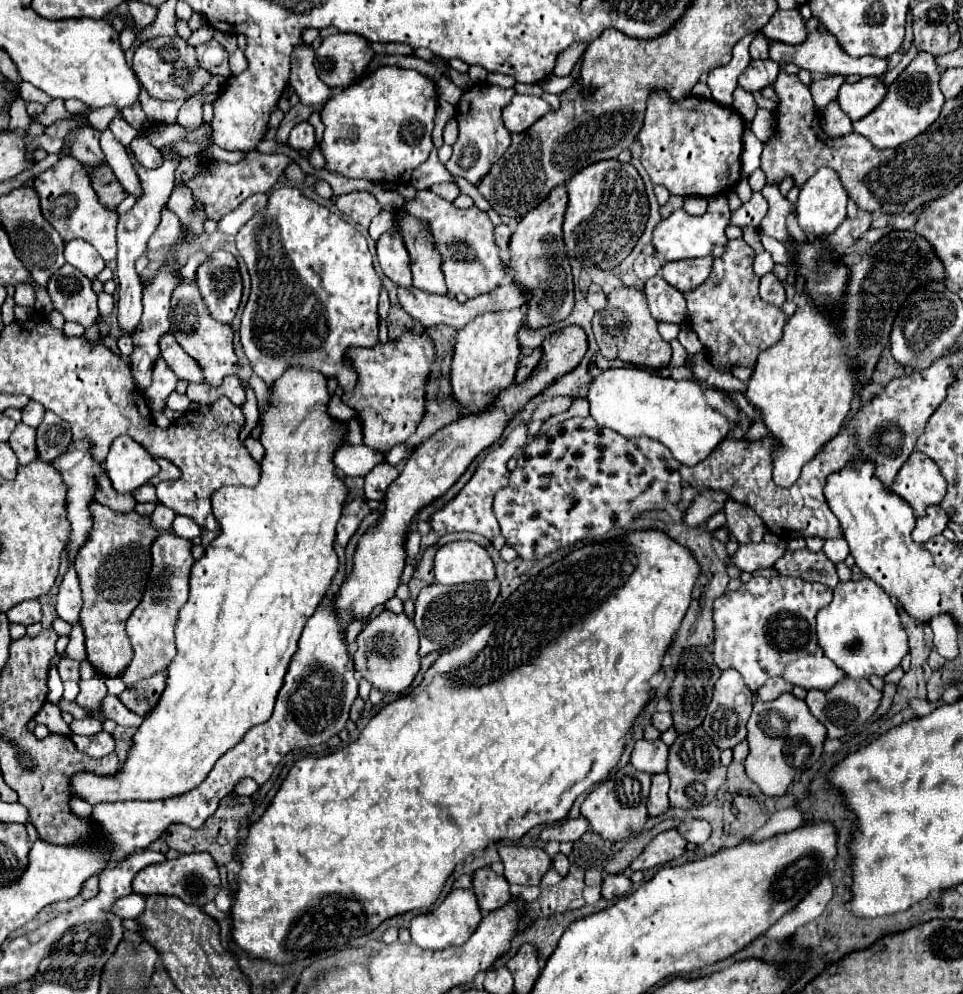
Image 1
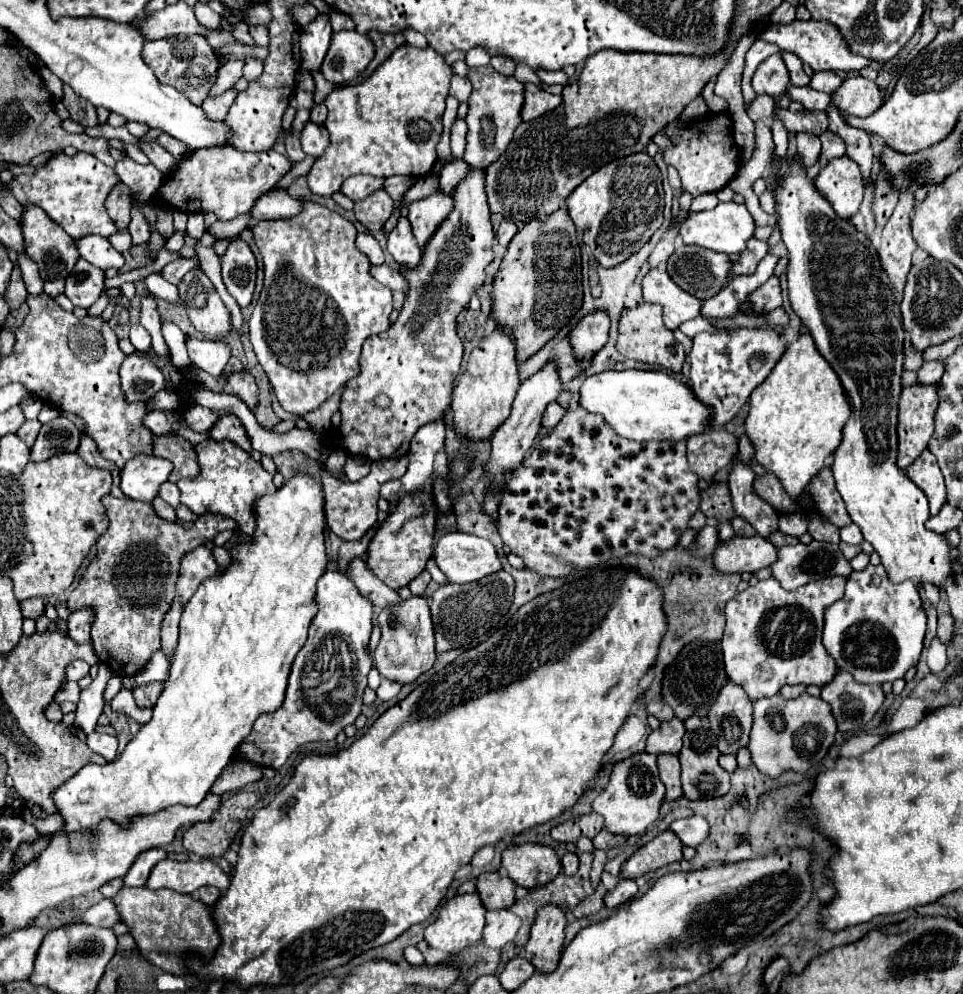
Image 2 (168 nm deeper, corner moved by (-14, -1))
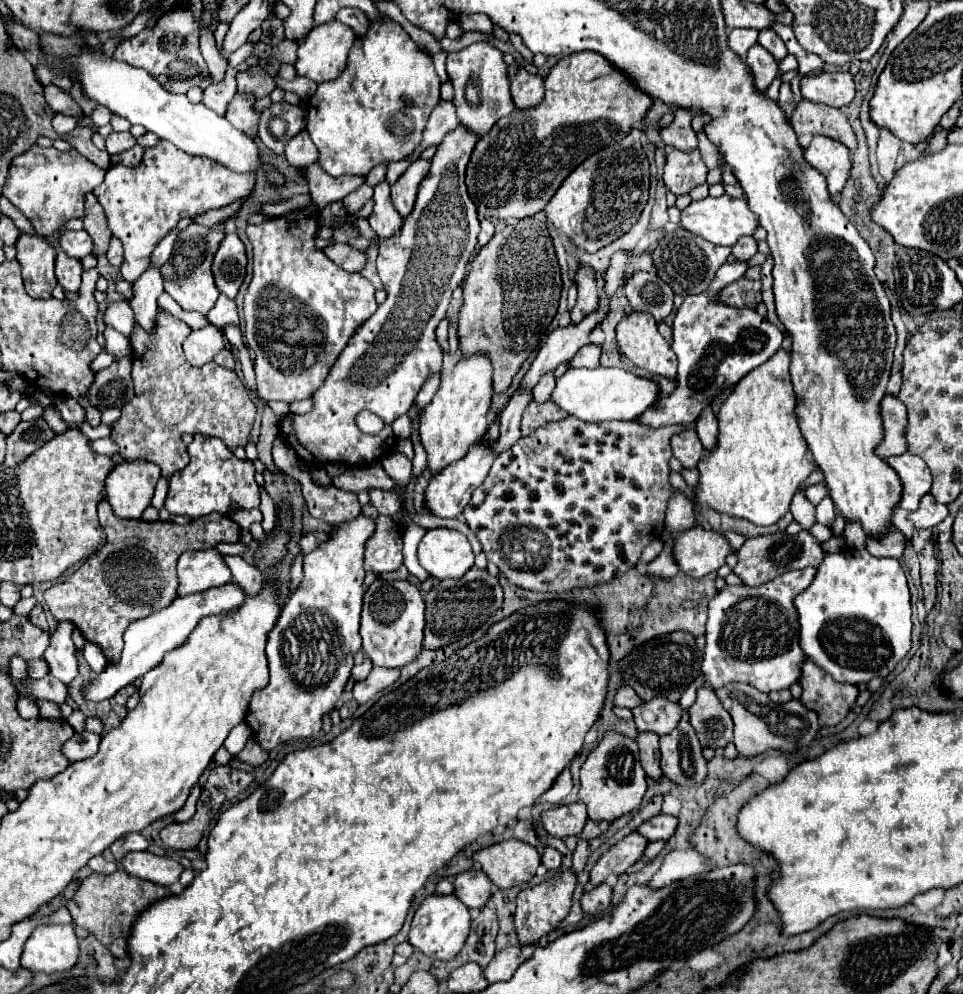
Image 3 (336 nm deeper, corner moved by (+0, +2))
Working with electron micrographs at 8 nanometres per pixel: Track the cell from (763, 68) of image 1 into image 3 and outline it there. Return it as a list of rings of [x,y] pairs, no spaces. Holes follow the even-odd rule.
[[[752,45],[746,53],[746,63],[754,73],[754,81],[756,87],[760,91],[766,91],[768,85],[772,83],[772,79],[778,75],[778,63],[772,57],[772,53],[768,53],[762,45]]]

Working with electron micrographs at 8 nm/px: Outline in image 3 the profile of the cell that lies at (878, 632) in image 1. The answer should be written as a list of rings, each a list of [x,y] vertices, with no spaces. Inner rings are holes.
[[[842,549],[838,553],[826,553],[816,567],[812,585],[794,597],[800,623],[800,647],[808,659],[820,669],[842,683],[868,683],[874,677],[886,677],[910,651],[910,591],[906,575],[898,559],[874,557],[866,549]]]

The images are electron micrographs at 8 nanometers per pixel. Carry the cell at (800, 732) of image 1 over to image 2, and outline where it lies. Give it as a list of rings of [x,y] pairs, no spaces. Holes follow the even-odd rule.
[[[776,694],[774,698],[762,698],[754,702],[754,724],[748,748],[752,752],[752,762],[756,768],[764,776],[776,780],[788,770],[806,774],[812,766],[820,764],[834,742],[834,734],[836,720],[824,700],[812,698],[808,694],[786,700]]]

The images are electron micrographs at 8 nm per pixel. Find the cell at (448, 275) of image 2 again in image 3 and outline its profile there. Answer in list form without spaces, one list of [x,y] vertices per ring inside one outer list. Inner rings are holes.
[[[458,125],[454,131],[450,131],[446,137],[444,137],[444,141],[438,145],[438,151],[434,153],[434,157],[432,157],[432,167],[430,167],[430,171],[428,171],[428,175],[424,177],[424,181],[420,183],[420,189],[418,189],[418,197],[416,197],[416,203],[414,203],[414,209],[412,209],[412,213],[404,219],[404,223],[402,223],[402,229],[396,233],[396,237],[392,237],[392,239],[386,239],[386,241],[382,241],[380,243],[380,253],[378,253],[378,259],[376,259],[376,265],[378,265],[378,275],[380,275],[380,279],[382,279],[382,283],[384,283],[384,287],[386,287],[386,291],[388,291],[388,297],[386,297],[386,301],[382,303],[382,305],[378,305],[378,309],[376,309],[376,313],[360,327],[360,329],[356,329],[356,333],[350,337],[350,341],[348,341],[348,345],[342,349],[342,353],[340,353],[340,357],[334,361],[334,365],[330,367],[330,371],[328,371],[328,375],[326,375],[326,379],[324,379],[324,383],[320,385],[320,389],[312,395],[312,403],[314,403],[314,407],[312,407],[312,411],[308,411],[308,413],[304,413],[304,415],[292,415],[292,413],[288,413],[284,419],[282,419],[282,423],[278,423],[278,429],[282,431],[282,437],[288,441],[288,445],[296,451],[296,455],[304,461],[304,463],[308,463],[308,465],[324,465],[324,463],[346,463],[346,465],[362,465],[362,463],[374,463],[374,461],[378,461],[384,453],[390,453],[392,451],[392,447],[394,447],[394,443],[396,443],[396,439],[394,439],[394,433],[392,433],[392,429],[390,429],[390,425],[392,425],[392,421],[394,419],[398,419],[400,415],[404,415],[404,413],[408,413],[408,409],[414,405],[414,399],[416,399],[416,395],[418,395],[418,391],[422,389],[422,385],[424,385],[424,381],[426,381],[426,377],[428,375],[432,375],[432,373],[440,373],[440,369],[442,369],[442,349],[440,349],[440,345],[436,343],[436,335],[434,335],[434,329],[436,329],[436,325],[444,319],[444,315],[446,315],[446,309],[448,309],[448,303],[450,303],[450,297],[452,297],[452,291],[458,287],[458,285],[462,285],[462,281],[464,281],[464,277],[466,277],[466,265],[468,265],[468,257],[470,257],[470,253],[474,251],[474,247],[476,247],[476,243],[478,243],[478,231],[480,231],[480,223],[478,223],[478,217],[476,217],[476,205],[472,203],[472,199],[468,197],[468,189],[466,189],[466,183],[464,183],[464,171],[466,171],[466,165],[468,165],[468,157],[472,155],[472,149],[474,149],[474,145],[476,145],[476,141],[478,141],[478,137],[472,133],[472,131],[468,131],[464,125]],[[362,409],[368,409],[368,411],[372,411],[372,413],[376,413],[378,417],[382,417],[382,421],[384,421],[384,429],[378,433],[378,435],[364,435],[358,427],[356,427],[356,423],[354,423],[354,417],[362,411]]]

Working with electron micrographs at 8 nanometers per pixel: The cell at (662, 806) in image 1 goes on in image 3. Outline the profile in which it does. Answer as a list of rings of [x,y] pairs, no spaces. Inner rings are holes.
[[[640,731],[638,737],[638,747],[640,747],[640,763],[648,777],[658,779],[662,777],[660,771],[660,751],[658,751],[658,735],[652,731]]]

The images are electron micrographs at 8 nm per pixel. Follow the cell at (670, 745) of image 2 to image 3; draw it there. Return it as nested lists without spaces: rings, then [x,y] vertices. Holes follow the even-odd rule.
[[[654,697],[652,701],[634,707],[632,715],[638,731],[654,731],[658,735],[666,735],[678,725],[682,717],[682,707],[680,703],[672,703],[664,697]]]

